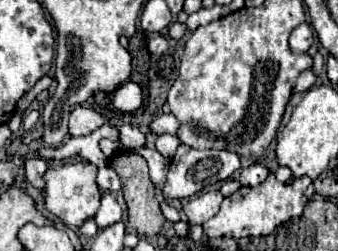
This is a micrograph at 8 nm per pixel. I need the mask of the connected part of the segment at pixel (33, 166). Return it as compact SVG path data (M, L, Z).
M28 157L24 161L24 169L26 169L26 179L36 187L36 189L44 189L44 181L42 175L48 169L48 161L44 161L42 157Z

